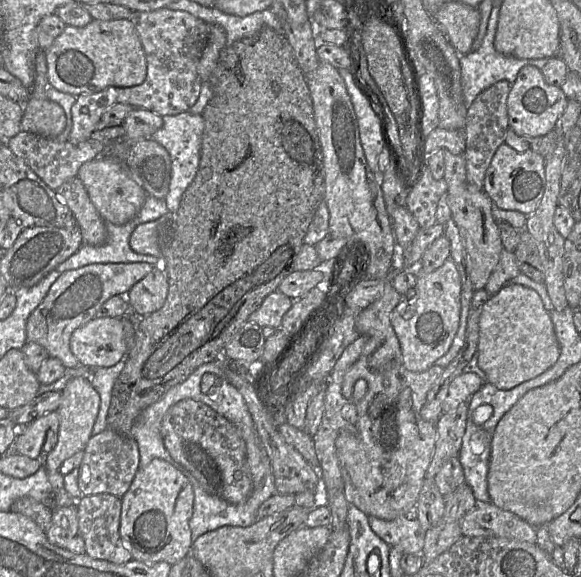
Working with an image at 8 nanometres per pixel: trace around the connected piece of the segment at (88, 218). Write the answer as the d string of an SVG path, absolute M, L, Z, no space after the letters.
M75 176L55 191L73 213L81 230L82 245L97 246L103 244L107 238L105 220L90 200L81 179Z

